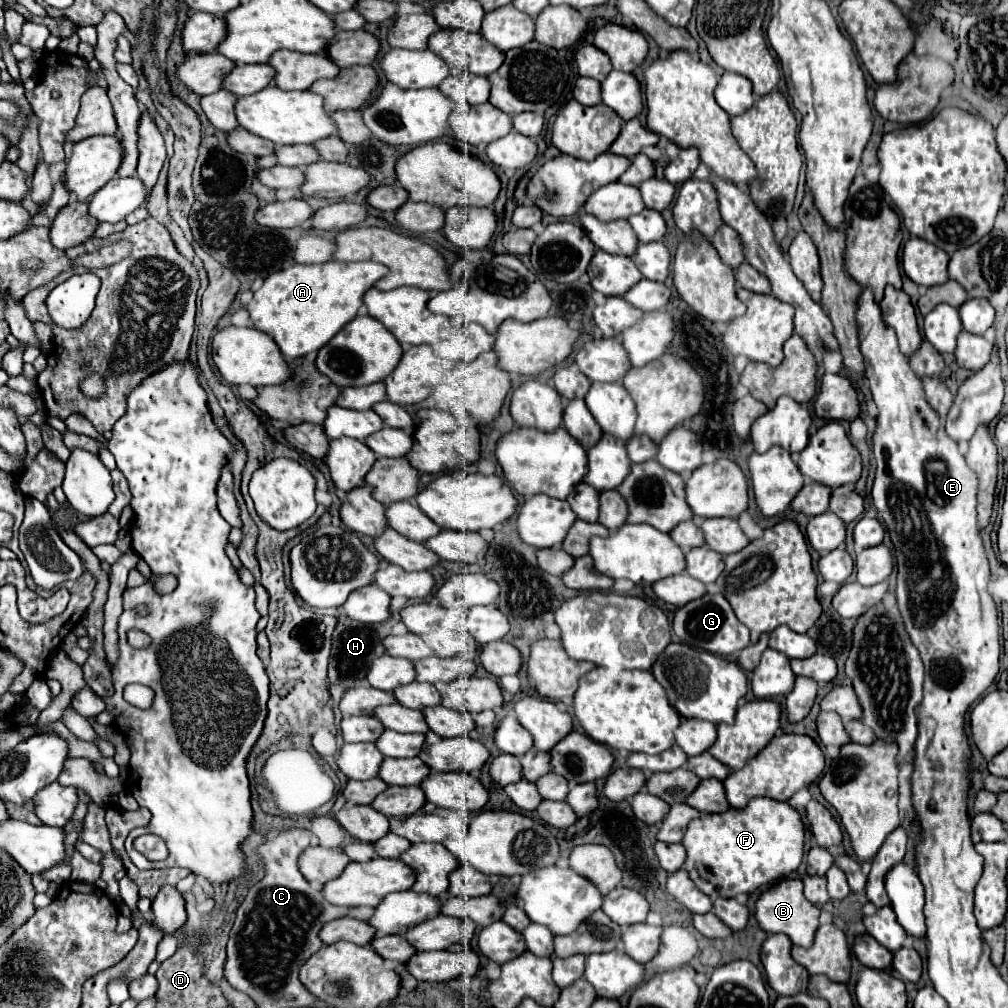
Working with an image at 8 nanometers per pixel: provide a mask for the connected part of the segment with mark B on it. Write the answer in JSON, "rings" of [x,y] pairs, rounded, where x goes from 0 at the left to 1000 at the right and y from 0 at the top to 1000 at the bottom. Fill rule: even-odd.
{"rings":[[[774,872],[772,876],[764,878],[750,894],[750,912],[760,926],[778,926],[786,932],[788,938],[804,939],[808,936],[808,926],[812,922],[813,902],[798,890],[796,882],[796,872]]]}

